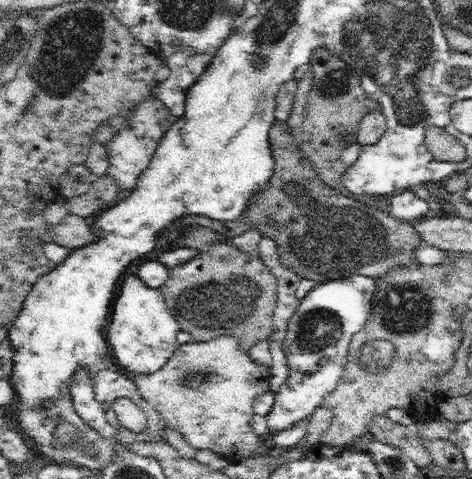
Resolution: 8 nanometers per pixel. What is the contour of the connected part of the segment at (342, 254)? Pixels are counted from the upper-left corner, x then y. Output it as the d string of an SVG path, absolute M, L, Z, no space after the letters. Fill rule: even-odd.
M275 120L273 122L271 129L269 130L268 142L270 143L270 149L272 149L272 156L274 157L274 168L272 176L270 176L270 182L268 182L268 186L266 186L262 192L252 194L252 198L248 200L248 206L246 206L246 210L244 210L244 214L242 214L240 218L236 218L236 220L214 220L212 218L212 220L206 220L206 222L204 222L204 226L206 226L206 228L218 232L224 241L228 241L232 237L241 235L248 229L256 227L256 229L262 232L262 236L268 237L276 242L281 263L285 266L286 270L296 273L301 280L306 279L312 281L314 285L327 281L348 278L348 276L353 276L354 274L360 276L370 276L371 278L378 279L379 277L384 277L386 272L390 272L390 270L396 269L400 266L406 267L418 263L416 257L414 257L414 250L420 246L422 239L420 239L420 233L414 229L412 223L402 222L391 213L388 213L388 211L382 212L382 210L376 210L376 208L372 208L372 206L366 206L366 204L362 204L362 202L354 200L354 198L358 197L352 197L352 200L350 200L350 197L341 194L337 188L328 186L328 184L326 184L319 177L319 174L316 172L316 169L313 167L311 161L308 160L303 155L303 152L298 148L297 140L293 136L292 128L288 127L286 121Z

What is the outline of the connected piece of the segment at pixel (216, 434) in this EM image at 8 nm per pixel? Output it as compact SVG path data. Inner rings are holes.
M228 335L214 337L208 342L189 342L187 344L179 345L175 354L168 360L168 363L164 364L164 367L160 368L157 372L152 372L152 374L132 374L130 376L131 380L136 384L140 396L146 400L154 410L160 412L162 419L166 422L166 428L180 432L186 439L186 442L197 450L212 450L235 460L254 457L256 456L256 452L258 452L258 448L260 448L261 438L252 432L250 427L250 421L255 414L252 410L252 404L254 404L254 400L256 400L260 394L269 391L270 379L272 378L270 367L263 366L262 364L255 364L255 362L251 360L249 354L247 354L247 352L242 352L238 347L241 347L242 349L244 346L239 345L238 340L234 336Z

